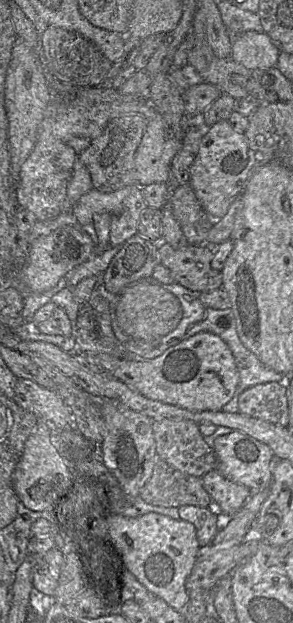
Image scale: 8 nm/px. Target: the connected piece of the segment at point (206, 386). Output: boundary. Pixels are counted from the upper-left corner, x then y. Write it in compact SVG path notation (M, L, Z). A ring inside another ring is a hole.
M206 331L190 336L150 360L123 360L106 353L82 355L89 366L97 366L137 393L190 411L221 411L232 399L239 383L232 351L218 335Z

